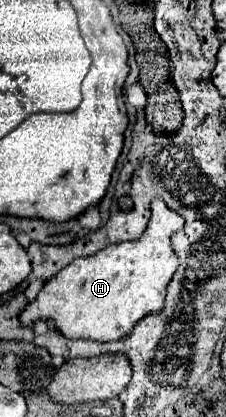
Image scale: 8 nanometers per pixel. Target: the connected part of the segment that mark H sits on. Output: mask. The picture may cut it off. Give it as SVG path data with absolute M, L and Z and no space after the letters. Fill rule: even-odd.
M155 198L151 202L151 220L139 240L107 246L89 258L75 258L55 278L45 282L35 302L31 302L21 312L19 316L21 326L33 326L37 320L53 320L55 330L59 330L61 336L71 338L71 340L85 338L85 340L95 340L95 342L113 342L113 340L125 338L127 334L131 334L133 326L141 318L163 310L167 284L173 280L177 266L179 266L179 258L171 248L171 234L181 230L183 224L185 220L175 210L167 208L167 204L161 198Z

